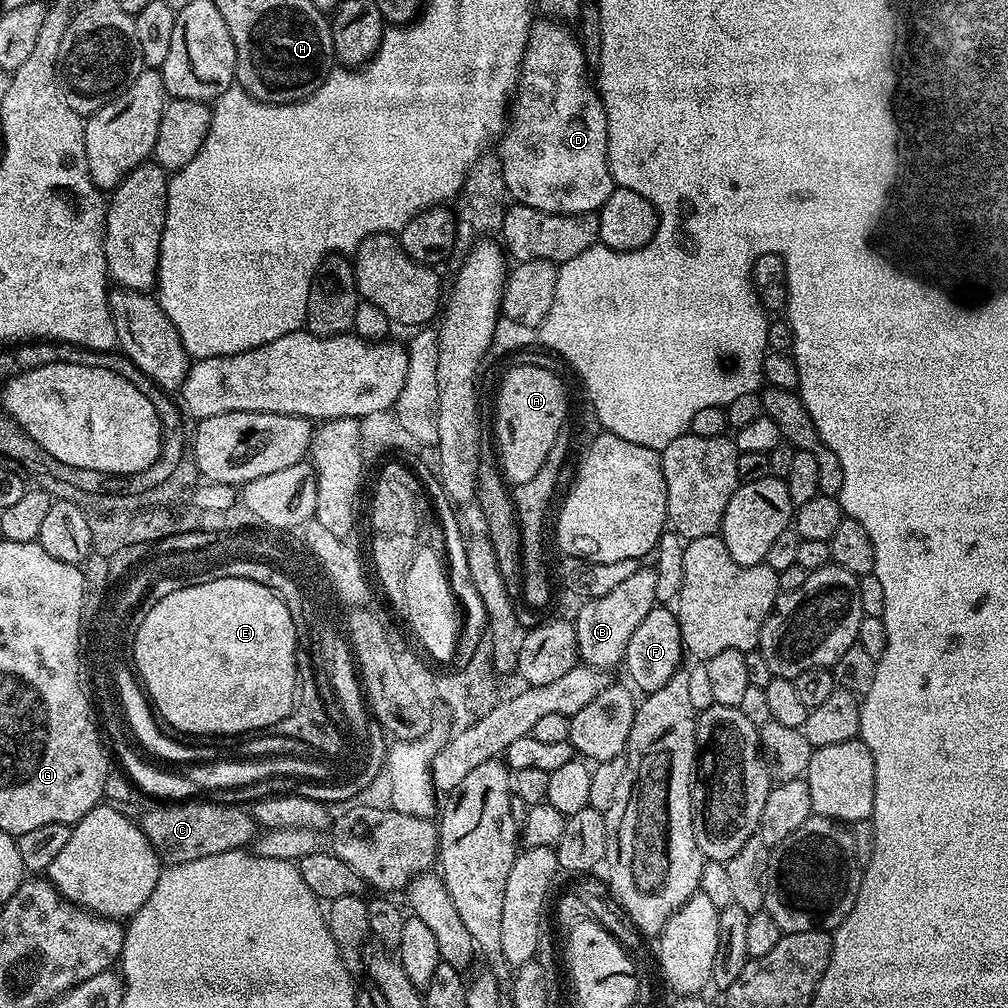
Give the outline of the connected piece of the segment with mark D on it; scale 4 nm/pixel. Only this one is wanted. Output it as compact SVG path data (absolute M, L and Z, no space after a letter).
M540 22L533 23L532 31L528 34L528 45L524 48L524 60L520 63L520 79L516 81L516 91L514 93L514 99L510 104L510 123L505 127L502 133L502 139L504 141L500 144L500 150L498 150L498 157L500 160L500 165L502 166L502 174L504 175L504 181L506 182L506 186L508 187L508 191L510 193L511 199L518 204L525 204L526 206L530 206L534 210L538 210L539 212L550 212L553 216L577 216L578 214L582 214L583 212L594 212L599 213L600 207L604 205L606 202L606 198L610 198L610 194L613 190L612 183L612 166L610 163L610 145L608 142L608 127L606 126L606 110L604 109L604 101L600 99L599 91L594 87L593 81L592 84L588 81L588 60L584 57L584 48L579 44L578 41L575 40L574 37L571 36L570 33L567 32L567 27L557 26L552 22L544 22L548 24L540 24Z

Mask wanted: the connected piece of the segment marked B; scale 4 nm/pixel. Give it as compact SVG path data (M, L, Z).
M642 566L634 570L631 578L625 578L610 594L602 594L602 598L585 600L579 606L574 625L576 628L576 642L578 644L579 659L593 670L612 668L624 659L624 651L630 642L634 629L650 614L652 608L657 607L658 601L654 594L654 578L656 569L652 566Z

